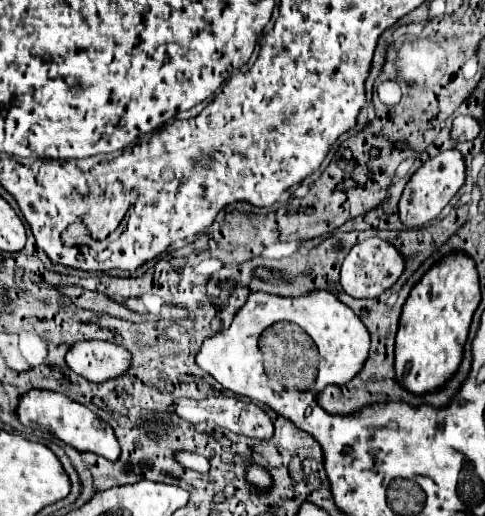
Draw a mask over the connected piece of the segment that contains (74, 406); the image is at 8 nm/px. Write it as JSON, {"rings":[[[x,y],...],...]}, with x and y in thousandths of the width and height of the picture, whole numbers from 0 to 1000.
{"rings":[[[62,754],[41,785],[37,785],[37,812],[58,828],[82,828],[103,839],[111,839],[124,855],[136,862],[148,862],[161,874],[186,874],[198,878],[223,893],[239,893],[247,882],[247,862],[235,843],[235,831],[214,820],[198,800],[190,800],[181,789],[140,773],[136,766],[120,762],[120,777],[91,777],[91,758],[99,754]]]}

